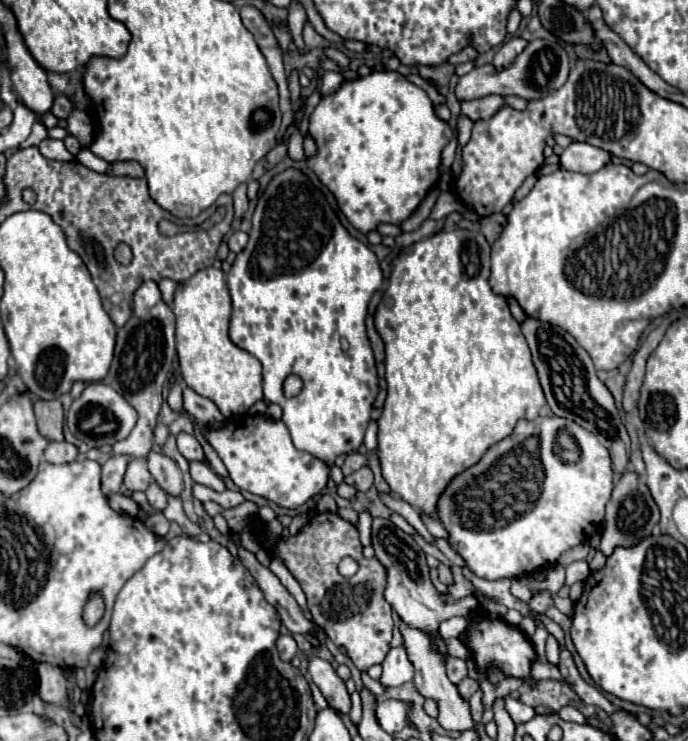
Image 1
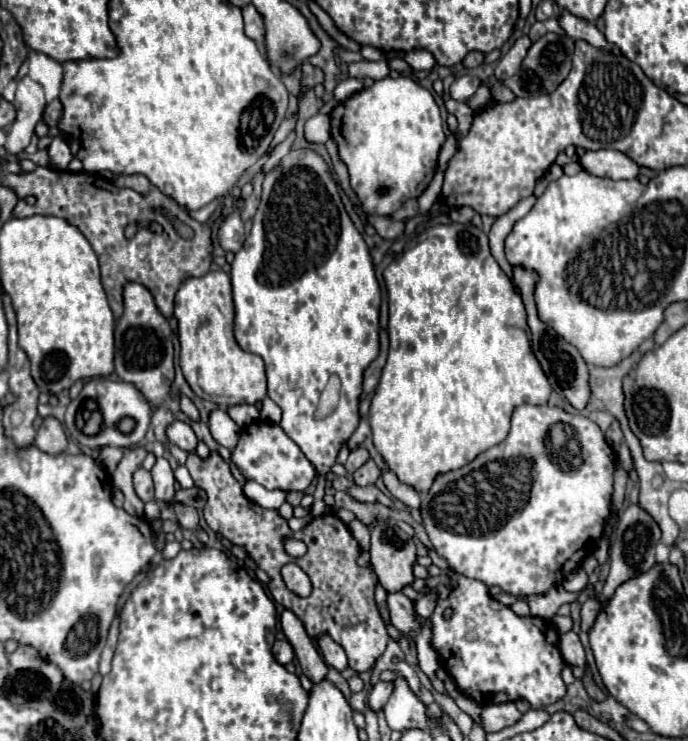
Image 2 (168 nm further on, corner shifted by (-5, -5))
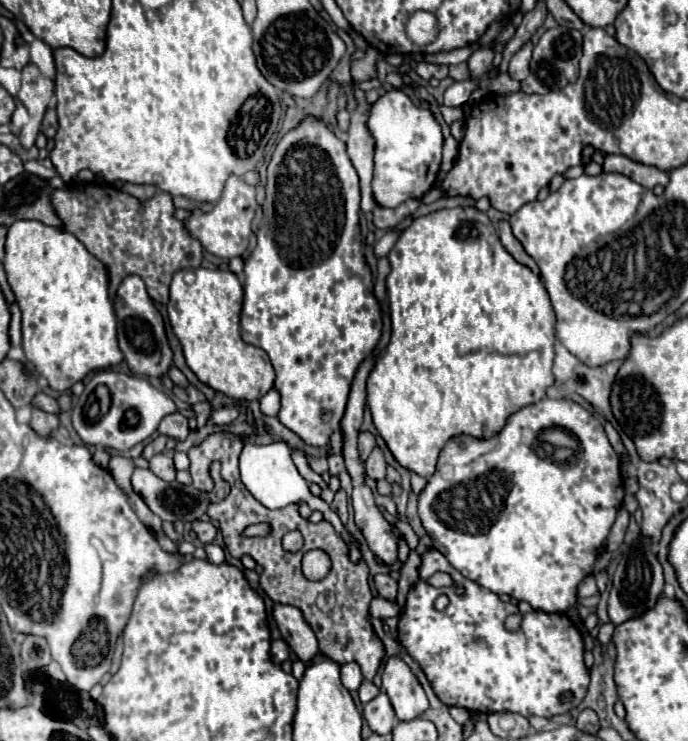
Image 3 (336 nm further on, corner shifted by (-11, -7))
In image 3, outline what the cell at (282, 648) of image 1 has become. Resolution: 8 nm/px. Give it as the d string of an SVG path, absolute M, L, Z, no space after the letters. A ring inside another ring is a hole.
M281 639L279 641L271 641L271 661L281 665L285 659L289 659L289 647L287 647L287 643L283 643Z

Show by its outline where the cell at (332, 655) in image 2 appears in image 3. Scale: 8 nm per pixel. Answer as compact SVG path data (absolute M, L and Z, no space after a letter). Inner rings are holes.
M347 663L341 667L341 681L347 691L359 691L359 685L363 681L363 675L359 671L357 663Z

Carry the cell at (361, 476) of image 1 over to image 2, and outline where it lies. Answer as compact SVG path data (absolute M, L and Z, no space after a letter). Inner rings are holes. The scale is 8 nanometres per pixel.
M369 459L361 469L357 469L357 473L353 473L353 479L355 479L355 485L365 487L365 485L373 485L379 479L379 475L381 475L379 467L375 465L373 459Z

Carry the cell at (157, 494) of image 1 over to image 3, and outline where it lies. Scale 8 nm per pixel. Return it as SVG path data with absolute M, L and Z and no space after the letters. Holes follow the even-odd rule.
M159 453L159 455L153 455L149 459L149 469L161 477L163 481L175 481L175 465L173 465L173 459L165 453Z

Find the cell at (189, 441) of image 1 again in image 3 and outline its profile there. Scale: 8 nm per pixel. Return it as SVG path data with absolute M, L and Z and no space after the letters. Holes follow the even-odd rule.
M179 411L169 413L161 419L159 423L159 433L167 435L167 437L175 437L179 441L183 441L189 435L189 425L187 425L187 417L181 415Z

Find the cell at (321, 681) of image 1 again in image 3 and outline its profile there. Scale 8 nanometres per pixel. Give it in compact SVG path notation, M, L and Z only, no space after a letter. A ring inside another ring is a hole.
M275 603L273 619L277 621L283 641L293 649L293 653L303 663L307 663L307 659L311 659L311 655L315 655L315 651L319 651L317 639L315 639L311 627L307 627L307 623L303 623L303 615L299 615L297 607Z

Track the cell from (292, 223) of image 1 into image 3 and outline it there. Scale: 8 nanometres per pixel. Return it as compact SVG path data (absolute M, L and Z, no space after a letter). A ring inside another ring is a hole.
M307 115L297 127L293 127L289 133L281 137L277 143L273 157L267 165L267 197L263 205L263 223L257 233L257 247L253 249L251 257L245 263L245 299L243 299L243 313L240 316L241 337L245 343L261 347L267 351L277 379L275 379L275 389L281 393L281 411L279 411L279 421L295 431L305 443L325 447L329 443L329 435L337 429L339 419L343 417L345 403L347 403L347 391L351 385L351 379L359 367L359 363L373 351L381 337L381 311L379 303L373 295L373 281L371 281L371 271L365 263L361 243L359 243L359 177L357 171L347 155L347 145L341 141L335 131L331 129L329 123L325 123L321 117ZM331 413L329 421L323 421L321 415Z

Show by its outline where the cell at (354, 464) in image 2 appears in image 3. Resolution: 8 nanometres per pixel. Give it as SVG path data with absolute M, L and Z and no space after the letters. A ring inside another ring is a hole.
M361 431L359 433L359 453L361 453L361 459L367 459L367 455L373 451L373 447L375 447L375 437L369 431Z

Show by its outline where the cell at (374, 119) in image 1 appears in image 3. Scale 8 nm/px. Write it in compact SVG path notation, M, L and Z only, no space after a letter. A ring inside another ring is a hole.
M389 91L371 105L367 125L377 141L375 143L375 175L373 175L373 195L377 203L381 207L397 207L409 197L415 197L415 199L423 197L435 183L435 177L439 173L439 163L441 163L441 149L443 149L441 127L435 121L433 113L429 111L427 103L423 107L417 107L405 93Z

